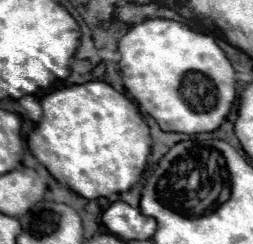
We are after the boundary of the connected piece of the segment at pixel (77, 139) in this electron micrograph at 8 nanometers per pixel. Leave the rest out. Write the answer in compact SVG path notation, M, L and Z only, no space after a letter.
M86 82L48 92L40 104L44 114L28 146L56 180L88 200L126 192L140 180L152 138L132 100L106 82Z

